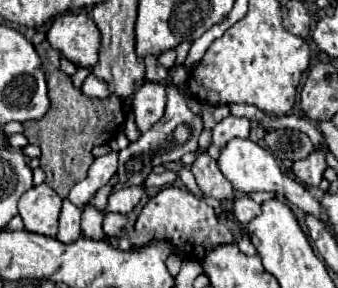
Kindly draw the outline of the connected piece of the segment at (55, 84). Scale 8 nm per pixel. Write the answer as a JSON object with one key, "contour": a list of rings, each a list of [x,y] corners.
{"contour":[[[46,40],[40,46],[36,46],[36,52],[42,60],[44,76],[48,82],[50,110],[44,118],[40,118],[36,122],[26,122],[24,134],[30,144],[40,146],[40,150],[42,150],[40,168],[52,178],[50,186],[56,190],[56,194],[66,198],[68,192],[86,178],[86,172],[94,160],[92,148],[100,146],[116,136],[120,124],[124,122],[124,110],[122,110],[122,104],[118,100],[114,100],[112,96],[104,98],[104,100],[90,98],[92,106],[88,106],[88,96],[84,96],[80,88],[74,88],[68,74],[58,70],[60,54]]]}

